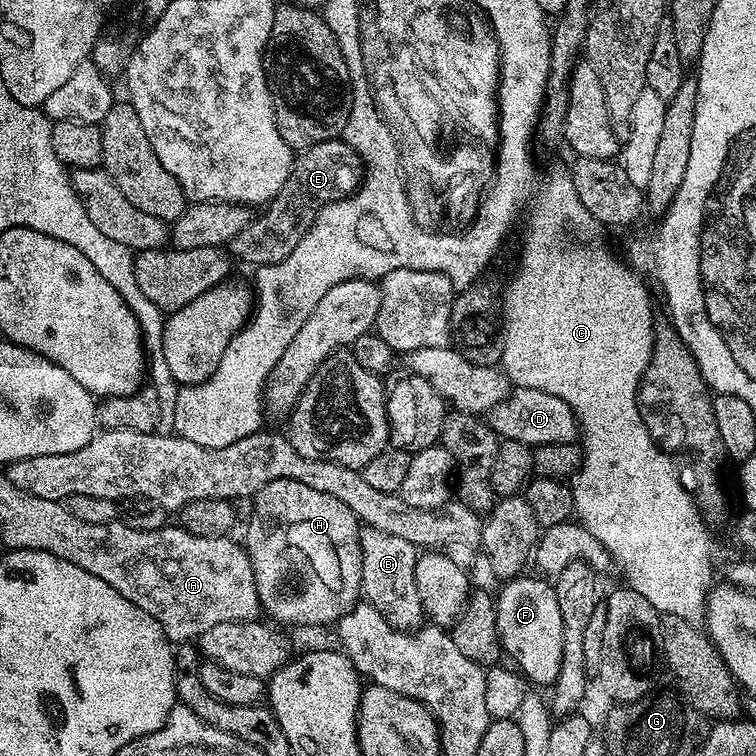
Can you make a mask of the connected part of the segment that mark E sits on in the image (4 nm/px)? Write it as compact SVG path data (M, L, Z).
M343 139L318 142L318 146L297 151L282 190L278 190L276 197L268 201L261 216L259 213L250 222L250 226L242 230L242 234L236 235L228 243L227 251L239 263L241 260L256 268L271 266L282 262L282 258L290 258L290 250L302 242L306 230L310 230L316 221L316 215L327 204L345 200L352 195L359 188L363 175L364 165L360 163L358 154Z

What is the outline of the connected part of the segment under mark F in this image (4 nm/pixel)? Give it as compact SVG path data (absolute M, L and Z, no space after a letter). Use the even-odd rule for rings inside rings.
M521 574L499 585L500 593L494 596L496 629L503 655L513 660L520 676L529 685L551 686L558 678L562 661L562 615L553 585L528 575Z

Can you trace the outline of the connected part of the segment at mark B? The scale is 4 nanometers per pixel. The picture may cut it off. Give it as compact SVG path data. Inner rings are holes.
M367 526L361 527L359 540L363 599L373 604L378 614L382 614L386 622L390 622L390 626L405 630L421 627L425 614L418 586L414 586L414 566L418 555L416 547L406 542L406 538L394 538L394 534L382 534L382 530Z

